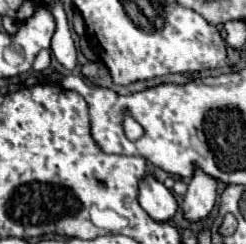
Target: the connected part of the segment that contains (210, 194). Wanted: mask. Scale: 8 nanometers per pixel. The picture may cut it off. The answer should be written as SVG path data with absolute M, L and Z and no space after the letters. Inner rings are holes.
M195 164L193 176L189 180L189 190L183 200L185 218L193 222L203 220L213 210L215 198L217 198L217 180L199 170L199 166Z

